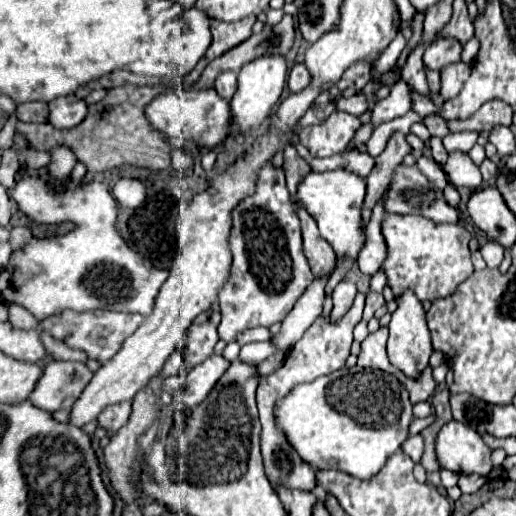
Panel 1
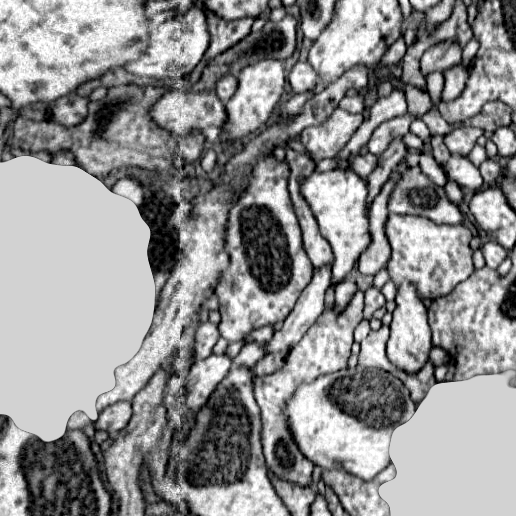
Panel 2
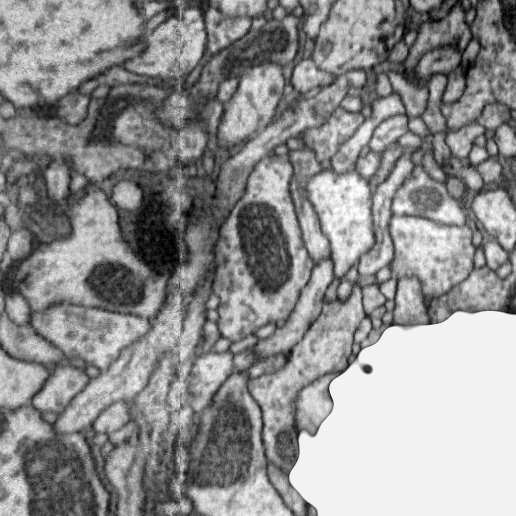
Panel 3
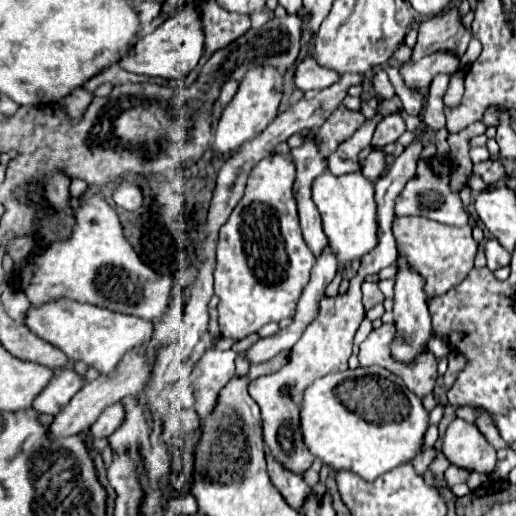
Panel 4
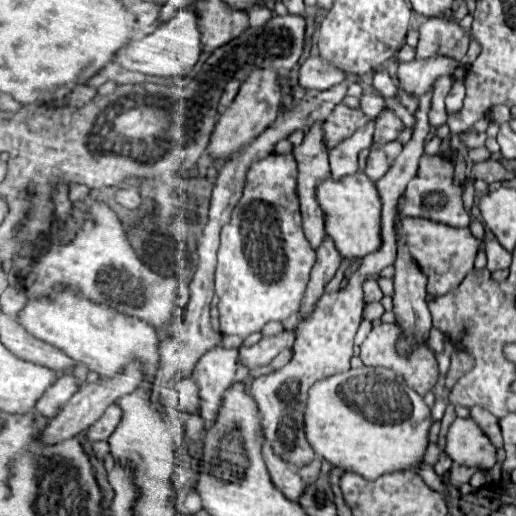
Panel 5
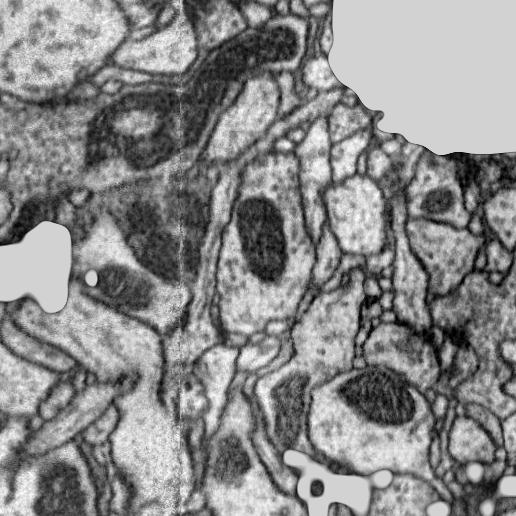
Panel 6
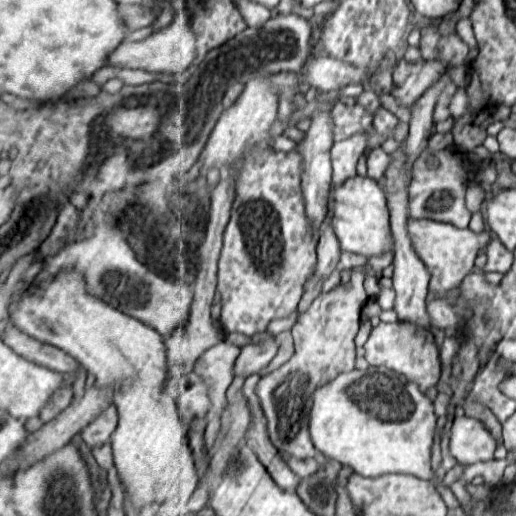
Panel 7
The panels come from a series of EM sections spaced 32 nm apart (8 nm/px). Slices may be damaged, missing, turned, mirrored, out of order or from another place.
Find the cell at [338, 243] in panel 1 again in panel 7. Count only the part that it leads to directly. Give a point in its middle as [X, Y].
[361, 219]

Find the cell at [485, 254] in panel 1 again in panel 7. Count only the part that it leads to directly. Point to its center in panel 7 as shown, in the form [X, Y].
[500, 259]

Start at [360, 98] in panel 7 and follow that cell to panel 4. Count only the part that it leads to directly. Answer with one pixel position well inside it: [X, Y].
[369, 107]

